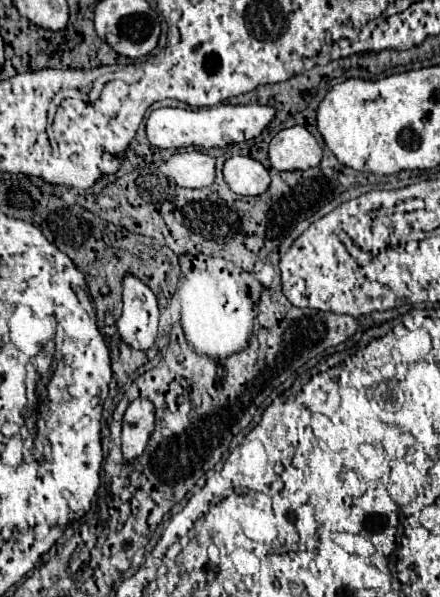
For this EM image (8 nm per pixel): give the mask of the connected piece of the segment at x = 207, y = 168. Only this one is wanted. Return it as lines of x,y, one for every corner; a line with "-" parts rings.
181,150
163,162
161,170
185,188
205,188
215,180
215,158
203,150

